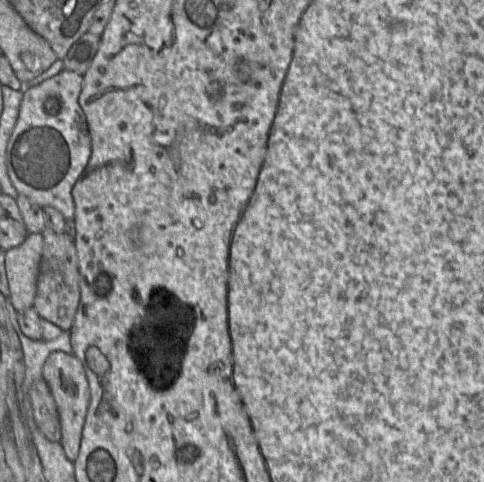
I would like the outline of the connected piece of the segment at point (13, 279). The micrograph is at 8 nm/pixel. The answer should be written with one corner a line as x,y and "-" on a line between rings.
29,233
22,244
5,252
10,300
17,312
33,307
43,241
41,233

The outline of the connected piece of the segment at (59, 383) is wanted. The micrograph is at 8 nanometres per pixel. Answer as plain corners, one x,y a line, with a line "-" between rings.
54,351
44,363
42,376
56,404
61,428
60,444
67,458
74,462
79,453
82,430
90,402
90,390
84,368
75,355

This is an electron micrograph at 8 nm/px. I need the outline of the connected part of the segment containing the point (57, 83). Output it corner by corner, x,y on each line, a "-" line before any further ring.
64,69
41,84
25,90
17,123
6,149
8,176
18,194
27,197
42,208
45,206
56,208
65,220
74,219
75,205
72,189
84,172
91,156
91,137
88,124
79,105
82,85
82,75

